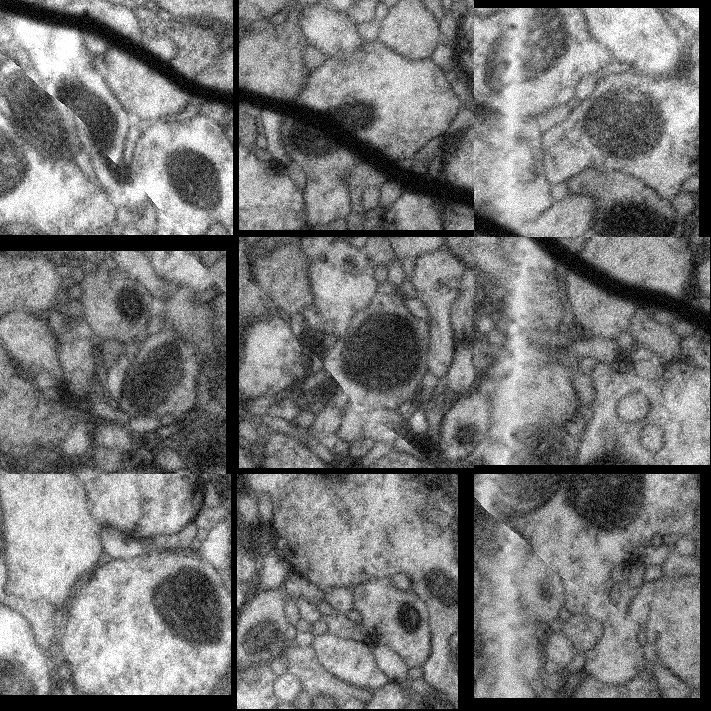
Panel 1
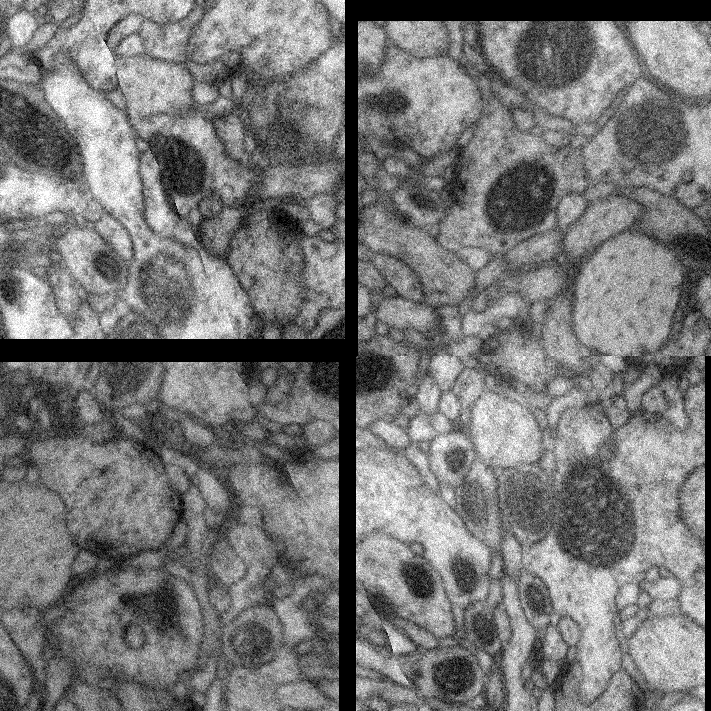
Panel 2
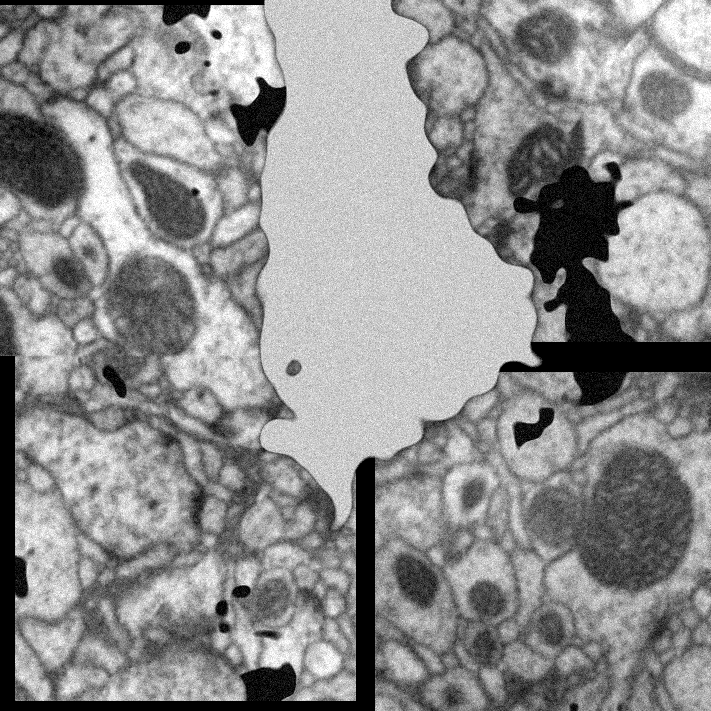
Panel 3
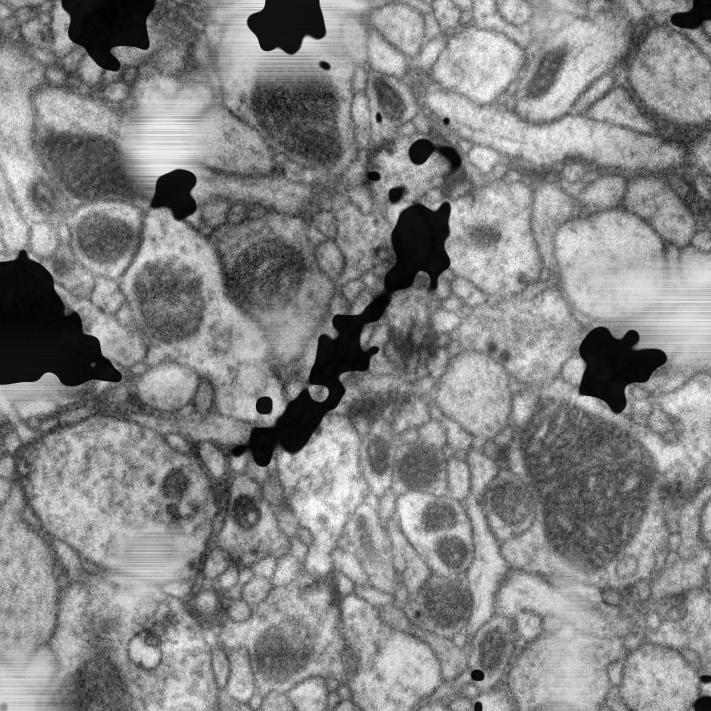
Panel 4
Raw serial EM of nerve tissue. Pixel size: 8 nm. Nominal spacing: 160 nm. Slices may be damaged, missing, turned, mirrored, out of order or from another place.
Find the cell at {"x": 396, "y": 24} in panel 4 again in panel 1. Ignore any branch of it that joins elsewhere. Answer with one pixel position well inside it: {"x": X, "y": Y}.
{"x": 409, "y": 29}

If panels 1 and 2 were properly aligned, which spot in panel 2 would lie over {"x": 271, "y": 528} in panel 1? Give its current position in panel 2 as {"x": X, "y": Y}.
{"x": 261, "y": 534}

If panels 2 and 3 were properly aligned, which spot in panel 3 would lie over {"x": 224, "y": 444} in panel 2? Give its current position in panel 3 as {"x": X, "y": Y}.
{"x": 245, "y": 427}

